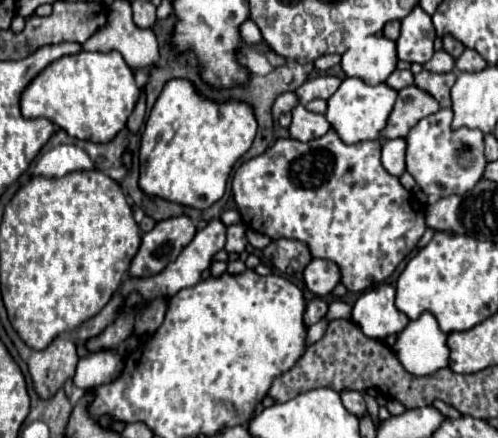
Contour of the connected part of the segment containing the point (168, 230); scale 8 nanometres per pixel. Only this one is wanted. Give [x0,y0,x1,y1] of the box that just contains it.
[130,215,196,277]

